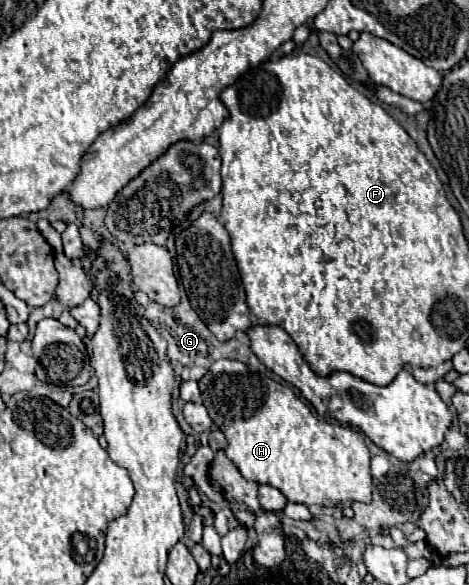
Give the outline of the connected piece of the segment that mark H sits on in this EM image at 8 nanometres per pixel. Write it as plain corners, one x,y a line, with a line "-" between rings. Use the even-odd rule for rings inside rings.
219,359
199,381
201,399
207,407
213,423
227,437
229,445
225,455
237,465
247,481
267,483
277,487
289,501
303,505
333,507
343,501
371,501
371,473
369,473
369,449
365,437
349,425
329,423
319,419
295,393
269,377
259,377
237,359

